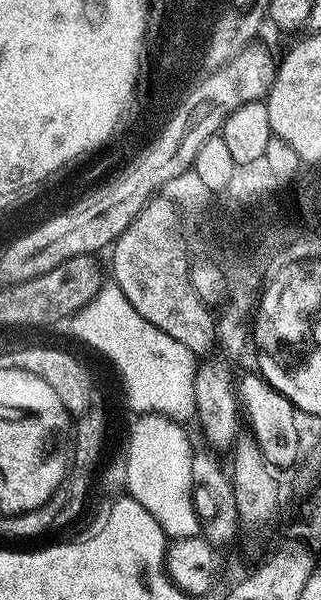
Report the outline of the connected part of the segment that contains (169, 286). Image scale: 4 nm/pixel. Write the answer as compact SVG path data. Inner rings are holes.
M151 198L147 205L140 210L140 213L137 214L135 220L132 222L129 227L124 230L123 233L113 243L113 247L110 249L109 254L111 254L111 268L109 264L109 272L115 275L114 283L118 288L123 291L127 301L135 307L137 312L141 314L143 318L153 326L157 326L157 330L161 330L165 334L169 334L171 338L177 338L177 342L181 342L183 346L189 349L190 352L196 354L202 354L202 352L211 352L217 348L217 320L216 317L211 317L212 309L208 305L201 302L201 298L197 298L197 290L193 290L193 282L191 281L191 269L193 267L192 261L187 261L187 249L188 245L181 240L179 232L176 229L176 222L174 213L171 211L171 208L168 208L168 204L165 203L156 203Z

